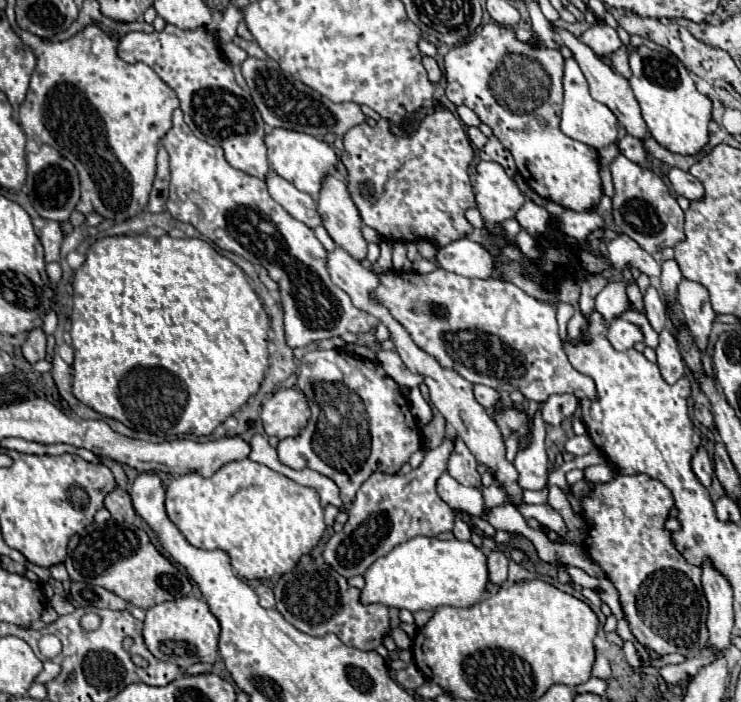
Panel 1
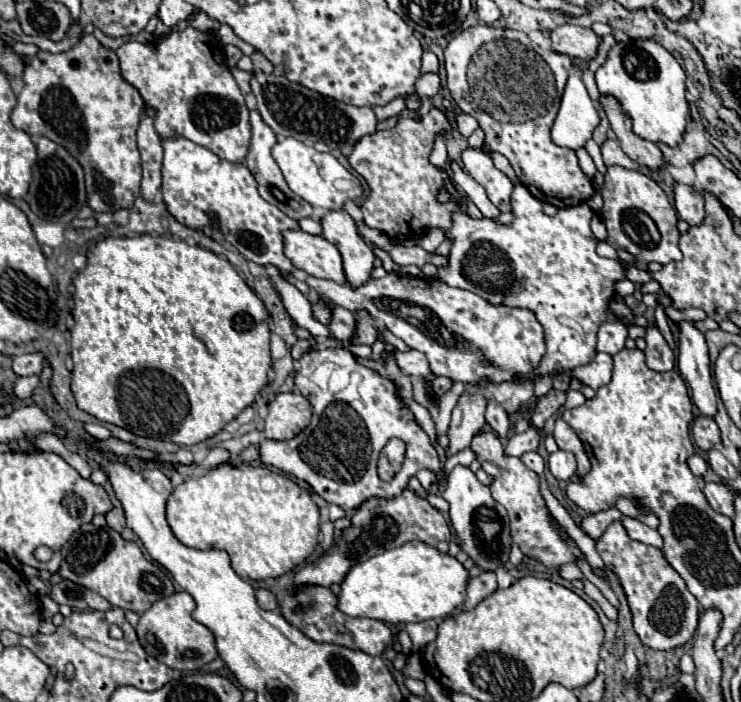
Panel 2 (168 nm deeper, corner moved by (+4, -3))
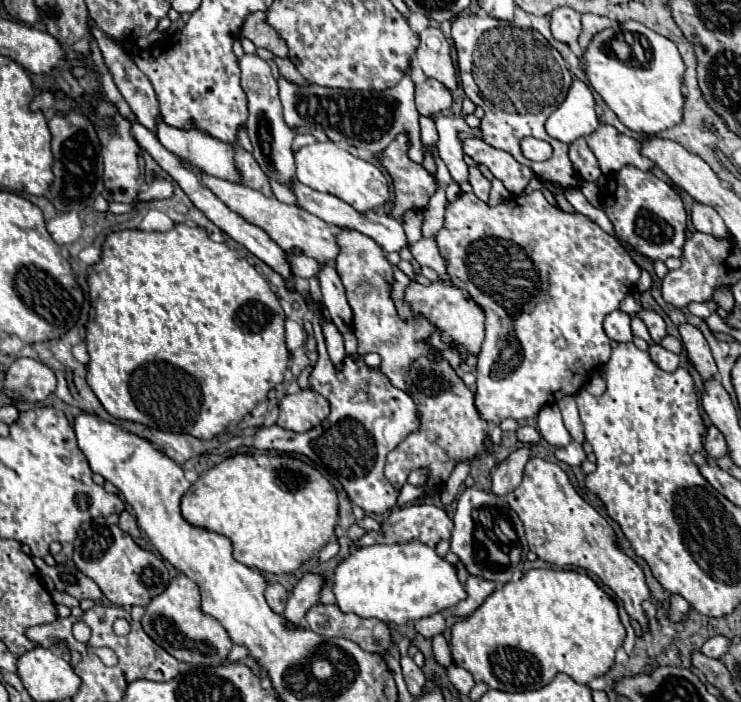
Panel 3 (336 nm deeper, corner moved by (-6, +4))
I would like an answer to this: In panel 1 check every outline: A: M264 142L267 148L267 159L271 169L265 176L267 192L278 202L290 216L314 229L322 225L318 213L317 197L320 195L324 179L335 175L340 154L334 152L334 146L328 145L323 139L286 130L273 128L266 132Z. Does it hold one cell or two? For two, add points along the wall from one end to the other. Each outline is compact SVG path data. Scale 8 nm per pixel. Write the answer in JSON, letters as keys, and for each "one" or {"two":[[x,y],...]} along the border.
{"A":{"two":[[271,169],[293,184],[315,198]]}}

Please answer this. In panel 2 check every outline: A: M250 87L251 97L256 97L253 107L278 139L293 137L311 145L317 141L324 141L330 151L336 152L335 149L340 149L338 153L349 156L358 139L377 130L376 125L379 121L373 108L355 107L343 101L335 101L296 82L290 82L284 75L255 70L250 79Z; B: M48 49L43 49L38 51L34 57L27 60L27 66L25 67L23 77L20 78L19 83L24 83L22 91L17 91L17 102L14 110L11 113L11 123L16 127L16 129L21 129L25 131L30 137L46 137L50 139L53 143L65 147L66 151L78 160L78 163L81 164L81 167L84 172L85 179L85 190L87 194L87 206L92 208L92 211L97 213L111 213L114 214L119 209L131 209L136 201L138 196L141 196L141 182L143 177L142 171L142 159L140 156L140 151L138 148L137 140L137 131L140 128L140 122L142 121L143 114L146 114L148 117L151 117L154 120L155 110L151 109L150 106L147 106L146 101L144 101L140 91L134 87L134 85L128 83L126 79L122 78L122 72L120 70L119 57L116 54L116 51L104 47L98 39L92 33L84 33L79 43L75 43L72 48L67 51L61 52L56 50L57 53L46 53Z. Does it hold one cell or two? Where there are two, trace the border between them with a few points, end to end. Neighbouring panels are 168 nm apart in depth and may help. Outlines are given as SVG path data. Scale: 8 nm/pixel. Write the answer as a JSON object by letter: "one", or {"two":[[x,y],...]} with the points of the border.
{"A":"one","B":"one"}

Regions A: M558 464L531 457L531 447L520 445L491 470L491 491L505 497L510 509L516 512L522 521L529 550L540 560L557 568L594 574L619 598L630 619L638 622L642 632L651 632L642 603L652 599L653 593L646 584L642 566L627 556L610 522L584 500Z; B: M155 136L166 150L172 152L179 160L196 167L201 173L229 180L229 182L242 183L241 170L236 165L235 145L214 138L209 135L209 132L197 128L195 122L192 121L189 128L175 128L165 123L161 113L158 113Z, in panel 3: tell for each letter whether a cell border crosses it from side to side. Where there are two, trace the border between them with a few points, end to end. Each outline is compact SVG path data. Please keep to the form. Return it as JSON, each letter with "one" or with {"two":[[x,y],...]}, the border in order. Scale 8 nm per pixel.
{"A":{"two":[[531,458],[523,467],[519,484],[505,497]]},"B":"one"}

